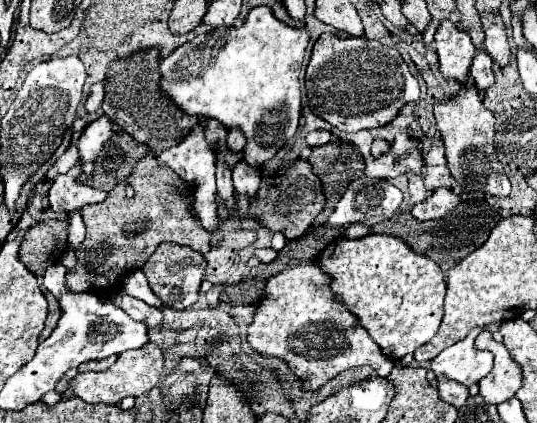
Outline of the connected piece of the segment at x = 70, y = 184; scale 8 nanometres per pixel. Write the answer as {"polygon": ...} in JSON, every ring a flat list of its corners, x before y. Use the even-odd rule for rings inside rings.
{"polygon":[[73,167,65,175,57,175,55,183,49,191,49,207,55,213,71,213,75,209,81,209,89,203,101,203,107,199,105,191,95,191,91,187,85,187,75,181,75,177,81,175,79,167]]}

